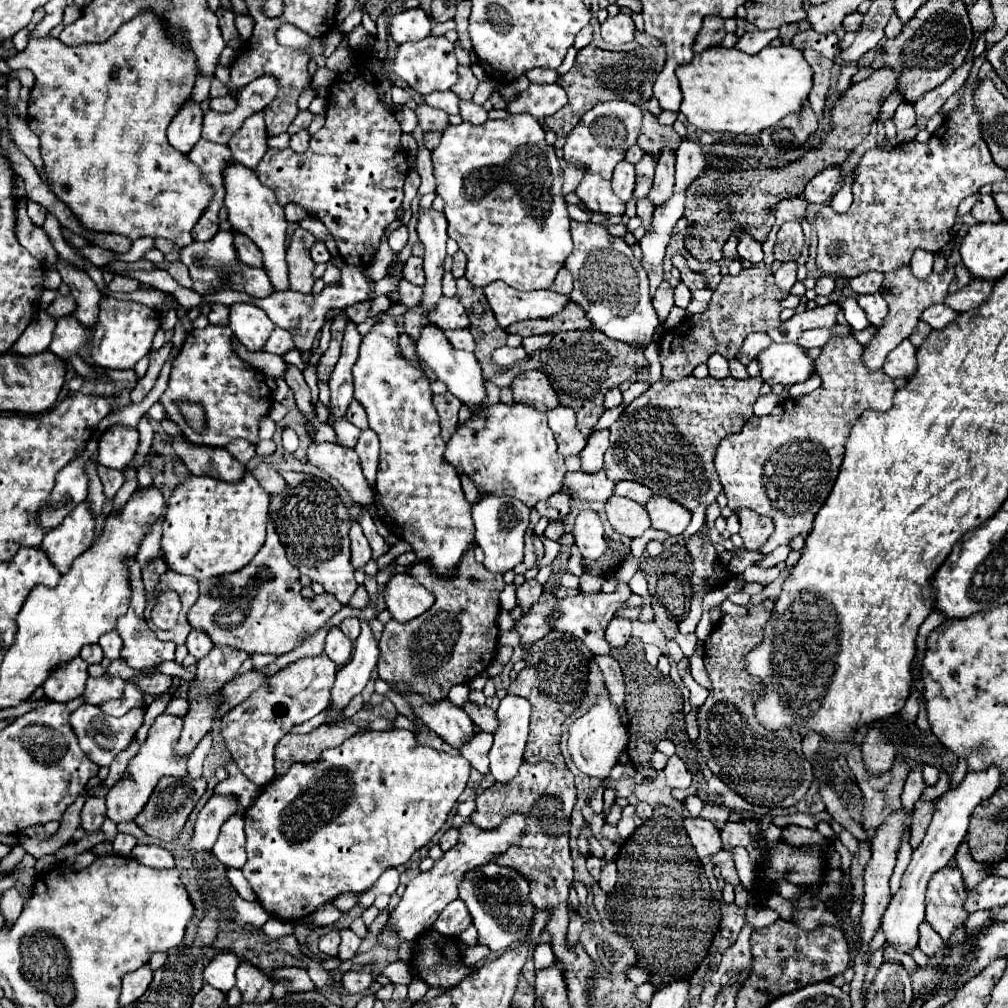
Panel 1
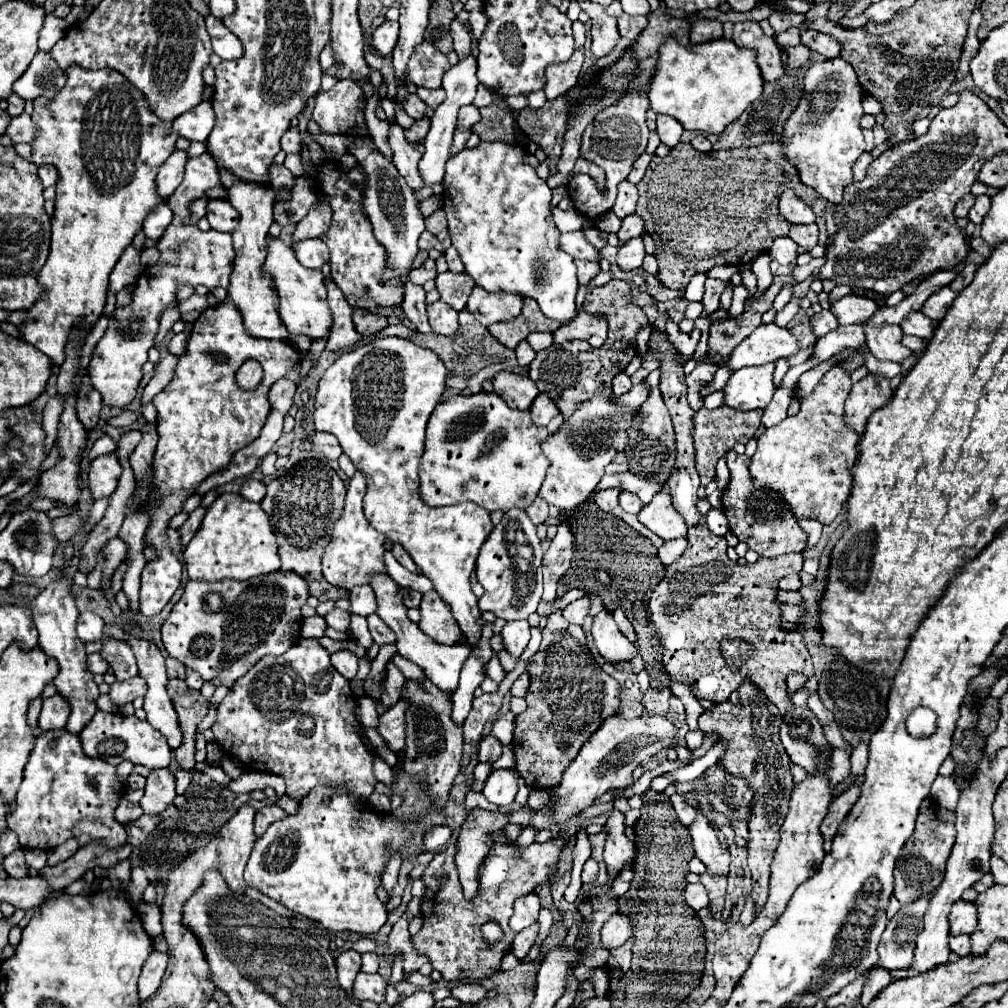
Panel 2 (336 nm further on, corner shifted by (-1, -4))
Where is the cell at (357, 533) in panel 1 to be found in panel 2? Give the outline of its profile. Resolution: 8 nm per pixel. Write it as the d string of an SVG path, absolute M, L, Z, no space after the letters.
M357 585L351 589L351 613L367 617L369 613L375 613L377 609L377 597L369 585Z

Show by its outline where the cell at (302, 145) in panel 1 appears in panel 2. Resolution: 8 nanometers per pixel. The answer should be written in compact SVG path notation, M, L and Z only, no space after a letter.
M291 153L291 155L287 155L287 159L285 159L285 167L287 167L293 175L297 175L297 177L301 177L301 175L305 173L303 163L301 163L301 155L299 155L299 153Z

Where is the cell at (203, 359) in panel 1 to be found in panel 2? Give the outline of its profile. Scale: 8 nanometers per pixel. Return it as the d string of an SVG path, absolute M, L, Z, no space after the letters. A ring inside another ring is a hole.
M229 301L207 307L193 323L187 351L179 357L173 381L153 399L157 409L159 443L153 457L155 493L145 505L155 505L157 509L151 515L145 541L157 549L159 557L147 563L141 573L139 609L143 615L153 617L161 613L181 585L183 563L165 545L167 521L181 511L183 501L193 495L195 487L207 475L221 471L235 451L259 437L271 411L271 385L283 379L295 365L299 365L299 361L299 351L287 341L249 337L241 325L241 315L233 309L233 305L229 305ZM215 355L225 355L225 361L217 361ZM245 359L257 359L263 365L265 375L255 391L243 391L235 383L235 371Z

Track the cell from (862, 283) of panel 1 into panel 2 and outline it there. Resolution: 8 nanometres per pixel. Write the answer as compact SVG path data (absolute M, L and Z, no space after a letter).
M823 309L821 313L817 313L817 315L811 317L811 327L813 327L813 331L815 331L817 337L823 337L829 331L837 329L839 321L837 321L837 317L835 317L835 313L831 309Z

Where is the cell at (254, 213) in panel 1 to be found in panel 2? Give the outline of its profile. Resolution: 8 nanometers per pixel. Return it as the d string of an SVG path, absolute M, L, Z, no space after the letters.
M267 237L267 259L263 271L271 275L273 287L279 295L279 317L291 335L307 335L311 339L325 337L331 327L331 311L327 307L327 289L323 275L317 269L303 267L291 245L285 245L279 237Z

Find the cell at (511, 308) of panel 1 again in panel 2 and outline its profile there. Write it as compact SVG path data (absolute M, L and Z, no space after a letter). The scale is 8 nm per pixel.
M475 287L467 309L477 317L481 325L493 325L497 321L513 321L519 317L523 307L523 297L511 295L511 293L487 293L481 287Z

